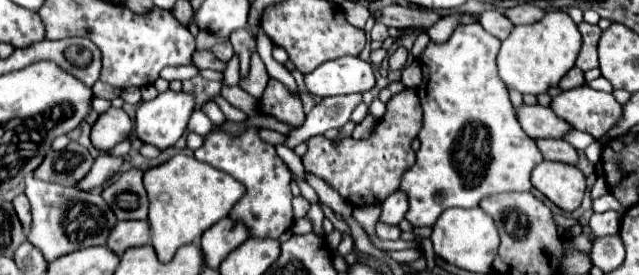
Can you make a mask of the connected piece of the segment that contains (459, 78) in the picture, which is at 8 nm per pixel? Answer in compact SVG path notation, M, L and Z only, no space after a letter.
M480 23L458 25L448 41L430 41L418 57L422 67L422 83L416 93L424 109L424 125L418 133L418 139L422 145L416 151L416 163L404 173L400 183L400 189L408 195L410 209L406 219L412 223L412 227L432 227L442 211L450 207L476 207L484 197L494 193L532 189L530 173L542 161L542 155L536 141L530 139L520 127L516 109L512 107L508 91L498 77L496 55L500 43L502 41L494 35L488 35Z

